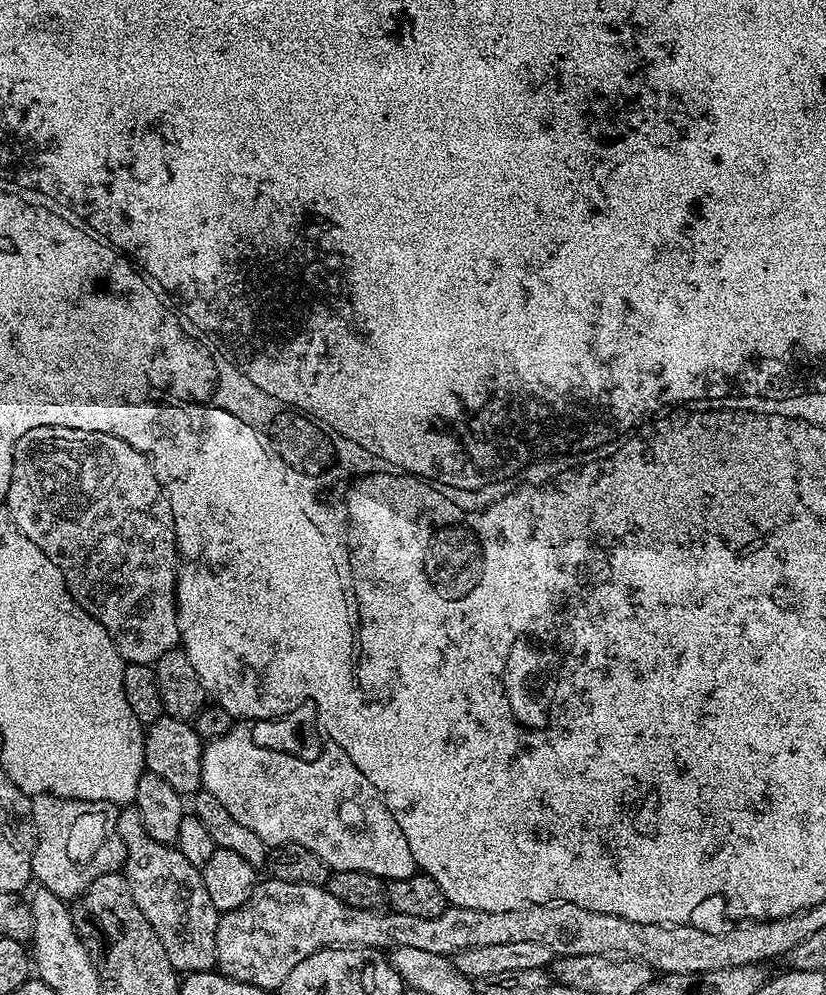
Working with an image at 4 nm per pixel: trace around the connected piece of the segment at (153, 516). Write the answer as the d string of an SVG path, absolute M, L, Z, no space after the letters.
M38 426L34 430L26 430L22 438L14 446L14 470L10 474L10 490L6 501L6 515L62 570L62 578L66 578L66 586L70 594L80 604L82 610L86 610L99 622L110 634L110 638L120 651L120 657L130 664L155 665L169 650L177 647L180 642L178 630L178 618L176 617L176 602L174 593L176 590L176 574L178 571L178 553L176 550L176 535L174 534L174 514L170 510L170 502L150 466L150 462L134 446L122 442L122 438L114 438L114 434L95 432L94 430L74 430L66 426Z

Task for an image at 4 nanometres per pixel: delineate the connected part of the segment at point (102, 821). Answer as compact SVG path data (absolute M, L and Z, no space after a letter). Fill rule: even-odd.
M47 794L35 797L31 806L36 829L32 875L39 887L58 894L65 902L72 902L102 874L123 869L128 844L120 837L119 807L107 802L68 800L65 796Z

